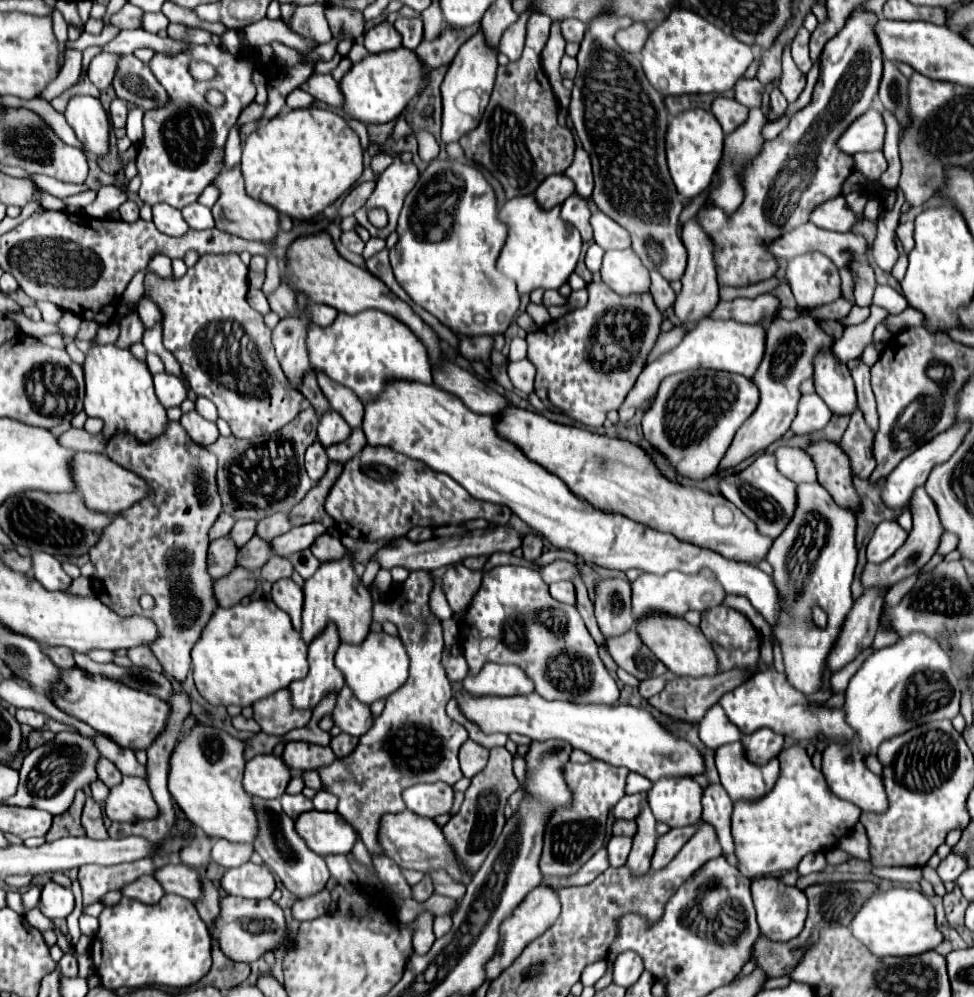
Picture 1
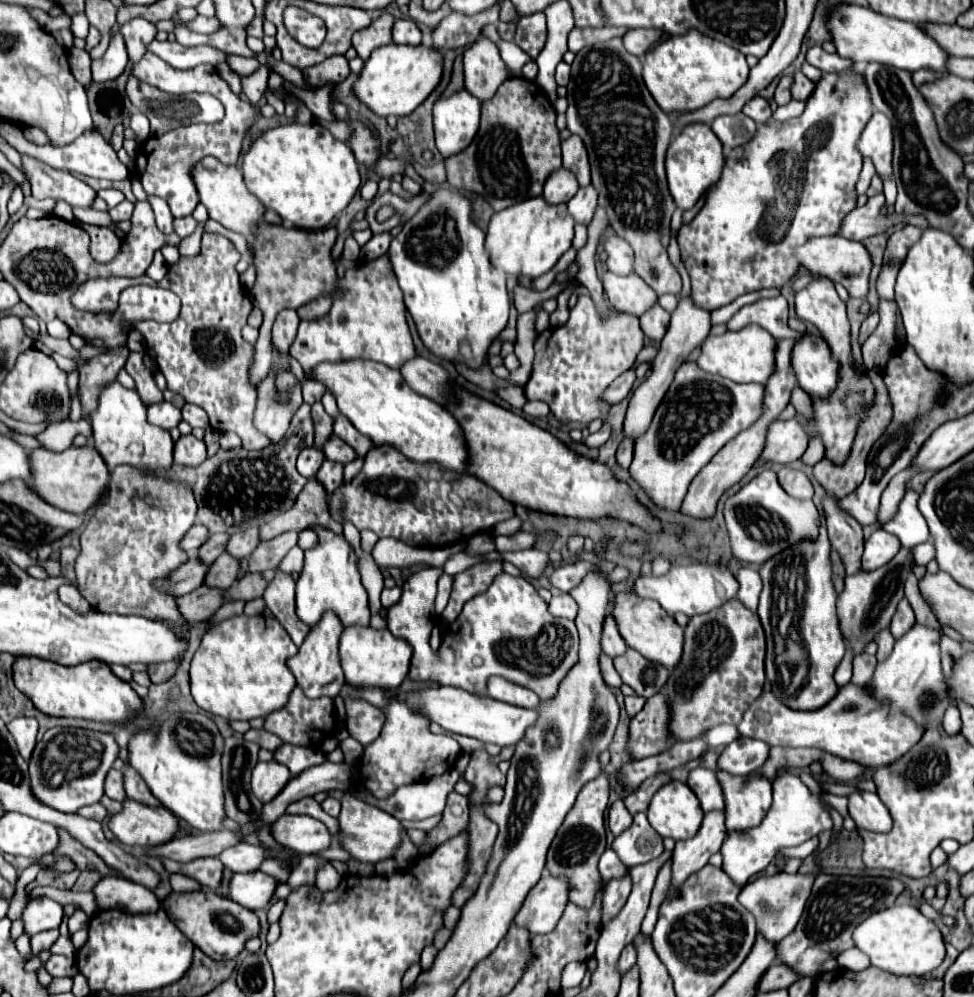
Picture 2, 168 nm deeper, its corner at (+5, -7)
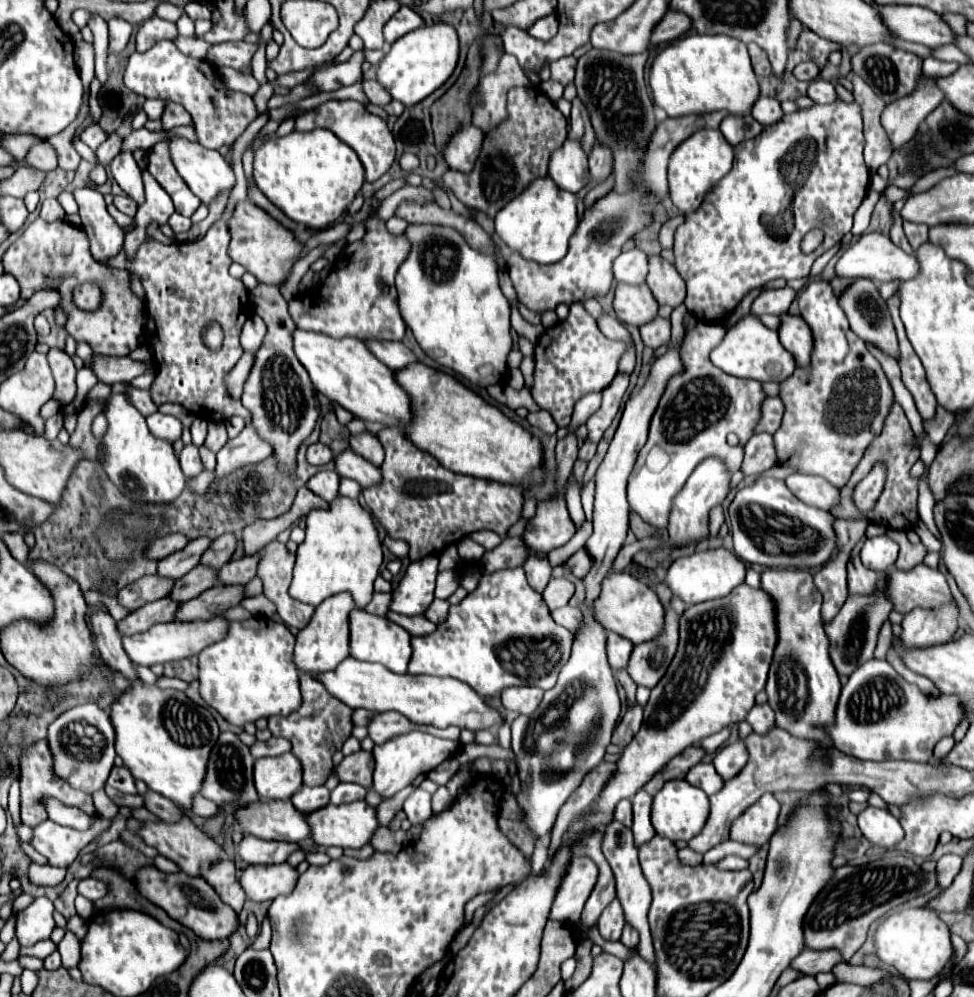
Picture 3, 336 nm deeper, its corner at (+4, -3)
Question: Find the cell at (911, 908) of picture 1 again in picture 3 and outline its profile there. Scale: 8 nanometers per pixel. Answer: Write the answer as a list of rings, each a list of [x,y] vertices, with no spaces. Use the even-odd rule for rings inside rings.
[[[919,907],[901,909],[885,917],[877,925],[873,941],[877,957],[883,963],[895,967],[907,979],[931,979],[943,969],[953,951],[947,925],[937,917],[933,909],[919,909]]]

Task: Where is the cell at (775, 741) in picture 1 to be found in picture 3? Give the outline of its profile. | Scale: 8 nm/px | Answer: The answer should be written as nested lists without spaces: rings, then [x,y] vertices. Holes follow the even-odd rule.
[[[743,739],[731,743],[731,745],[725,745],[723,749],[719,749],[715,753],[715,759],[713,759],[713,765],[717,769],[717,773],[723,777],[723,779],[731,779],[735,777],[747,763],[749,759],[749,751],[747,751],[747,745]]]

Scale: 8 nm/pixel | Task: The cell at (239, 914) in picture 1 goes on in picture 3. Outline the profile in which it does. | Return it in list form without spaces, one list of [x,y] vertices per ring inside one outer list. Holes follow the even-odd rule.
[[[143,867],[137,873],[137,887],[141,895],[159,905],[171,919],[189,927],[201,939],[229,939],[239,929],[239,915],[231,911],[227,903],[203,877],[189,877],[185,873],[161,873],[155,867]]]

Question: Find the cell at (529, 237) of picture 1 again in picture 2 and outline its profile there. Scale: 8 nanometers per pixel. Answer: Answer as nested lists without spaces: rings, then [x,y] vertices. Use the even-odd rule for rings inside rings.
[[[534,197],[492,215],[486,235],[486,249],[490,251],[494,265],[504,273],[540,277],[548,273],[556,265],[556,261],[570,249],[572,239],[574,219],[570,219],[566,205],[550,205],[544,201],[544,197]]]

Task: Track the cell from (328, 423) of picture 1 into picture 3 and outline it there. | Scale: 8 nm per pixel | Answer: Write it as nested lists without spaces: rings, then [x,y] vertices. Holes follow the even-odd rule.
[[[345,449],[335,457],[335,471],[341,477],[357,481],[361,487],[371,487],[371,483],[379,483],[379,467],[375,467],[371,461],[363,459],[351,449]]]

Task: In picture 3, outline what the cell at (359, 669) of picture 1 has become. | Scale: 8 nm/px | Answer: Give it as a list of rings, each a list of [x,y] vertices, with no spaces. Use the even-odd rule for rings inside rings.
[[[359,609],[351,611],[349,625],[351,625],[351,657],[381,663],[393,673],[407,673],[407,665],[411,659],[411,643],[409,643],[411,635],[403,627],[389,621],[387,617],[377,617]]]

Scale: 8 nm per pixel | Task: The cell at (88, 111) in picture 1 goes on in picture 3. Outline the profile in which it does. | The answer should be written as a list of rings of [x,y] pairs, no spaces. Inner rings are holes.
[[[119,153],[111,161],[111,173],[117,185],[139,205],[143,203],[143,181],[141,181],[141,169],[133,159],[133,153]]]

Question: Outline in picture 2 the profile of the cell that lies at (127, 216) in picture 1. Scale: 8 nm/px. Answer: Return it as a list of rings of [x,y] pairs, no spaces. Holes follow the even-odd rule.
[[[122,201],[120,205],[112,207],[108,213],[110,213],[110,217],[112,217],[116,223],[120,223],[120,221],[128,221],[128,219],[132,217],[132,211],[134,211],[134,203]]]

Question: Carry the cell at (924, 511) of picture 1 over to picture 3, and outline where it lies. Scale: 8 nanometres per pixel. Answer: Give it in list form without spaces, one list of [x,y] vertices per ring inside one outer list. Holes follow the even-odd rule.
[[[883,573],[873,593],[849,595],[841,611],[827,623],[827,635],[831,639],[831,661],[835,663],[839,675],[851,675],[859,665],[863,665],[873,657],[881,625],[889,619],[889,613],[893,611],[893,603],[887,595],[887,587],[889,587],[889,575]]]

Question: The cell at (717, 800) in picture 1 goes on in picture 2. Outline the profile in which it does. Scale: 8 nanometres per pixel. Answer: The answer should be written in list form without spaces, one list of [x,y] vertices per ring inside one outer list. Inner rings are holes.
[[[696,767],[694,771],[690,771],[690,775],[686,779],[686,785],[700,799],[700,805],[702,805],[704,813],[724,807],[722,785],[718,783],[716,771],[710,771],[710,769],[704,769],[704,767]]]

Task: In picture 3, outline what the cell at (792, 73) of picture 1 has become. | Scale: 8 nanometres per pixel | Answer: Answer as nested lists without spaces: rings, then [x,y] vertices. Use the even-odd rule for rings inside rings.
[[[815,79],[809,83],[807,87],[807,95],[815,101],[815,103],[831,103],[831,99],[835,99],[835,87],[829,81],[823,79]]]

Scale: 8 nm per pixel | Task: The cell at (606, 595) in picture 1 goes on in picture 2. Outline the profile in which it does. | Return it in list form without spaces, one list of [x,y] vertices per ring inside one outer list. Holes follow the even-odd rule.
[[[608,613],[606,621],[604,621],[604,631],[602,631],[602,651],[614,659],[614,657],[618,657],[618,655],[624,655],[626,649],[628,649],[628,647],[626,647],[624,639],[620,637],[618,629],[616,629],[614,617]]]

